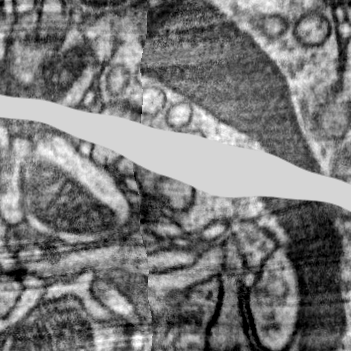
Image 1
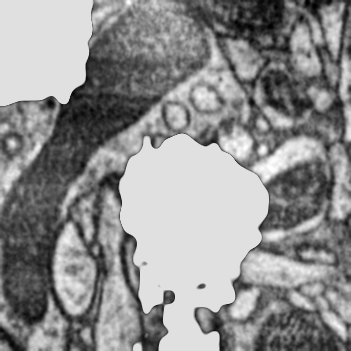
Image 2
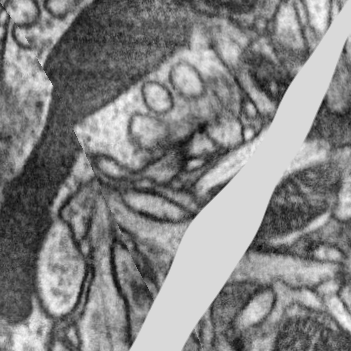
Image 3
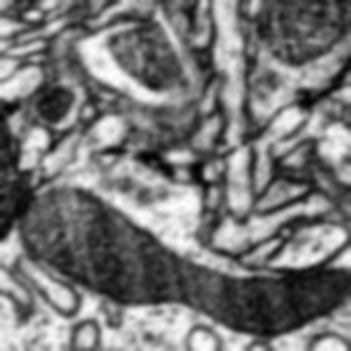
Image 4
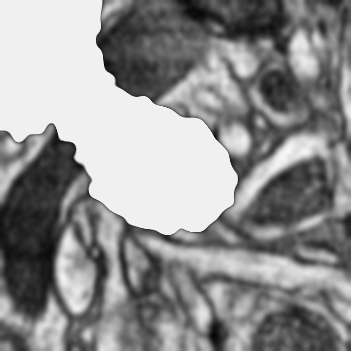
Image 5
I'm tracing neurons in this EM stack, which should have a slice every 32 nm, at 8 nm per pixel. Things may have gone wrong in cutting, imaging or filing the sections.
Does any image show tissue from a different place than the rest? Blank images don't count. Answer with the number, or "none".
none

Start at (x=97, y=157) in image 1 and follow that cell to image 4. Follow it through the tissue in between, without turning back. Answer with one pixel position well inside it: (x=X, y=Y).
(x=107, y=132)

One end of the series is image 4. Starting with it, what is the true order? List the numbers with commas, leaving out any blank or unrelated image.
4, 5, 2, 3, 1

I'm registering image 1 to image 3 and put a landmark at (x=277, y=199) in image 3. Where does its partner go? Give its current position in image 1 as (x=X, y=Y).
(x=83, y=198)

